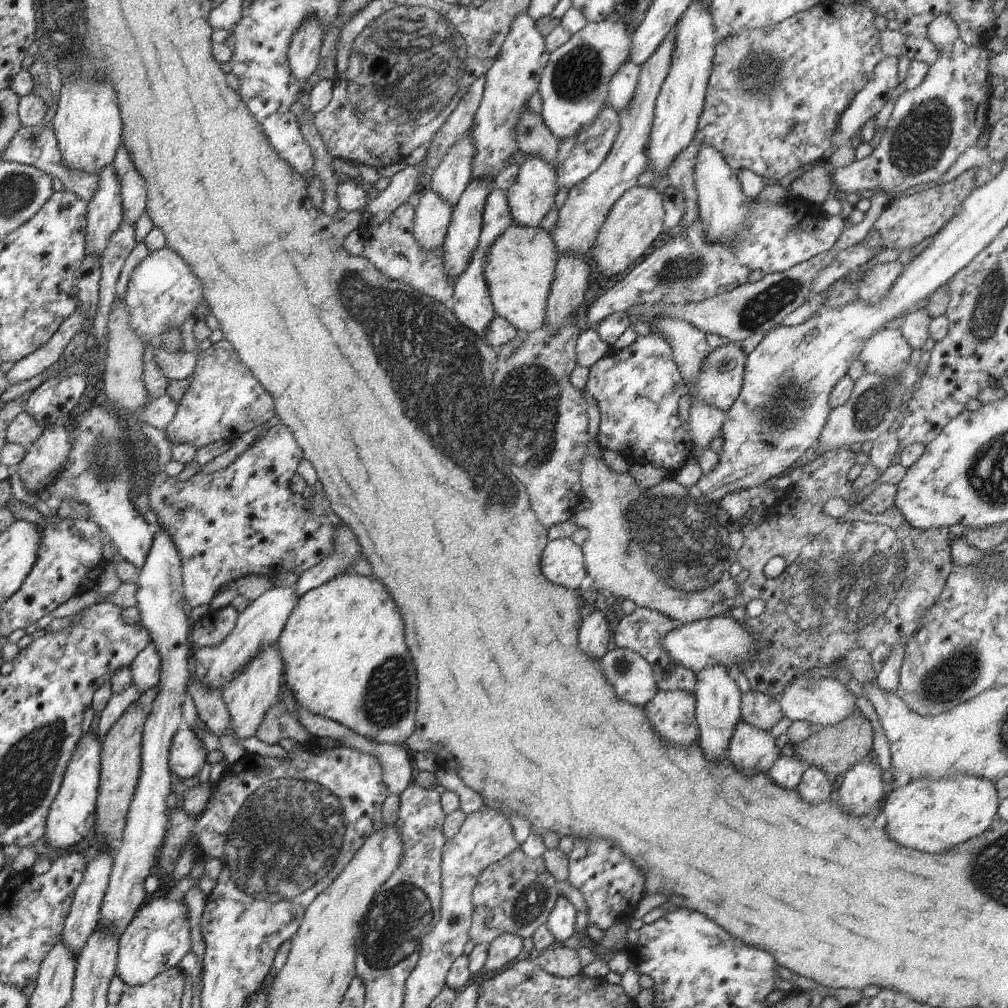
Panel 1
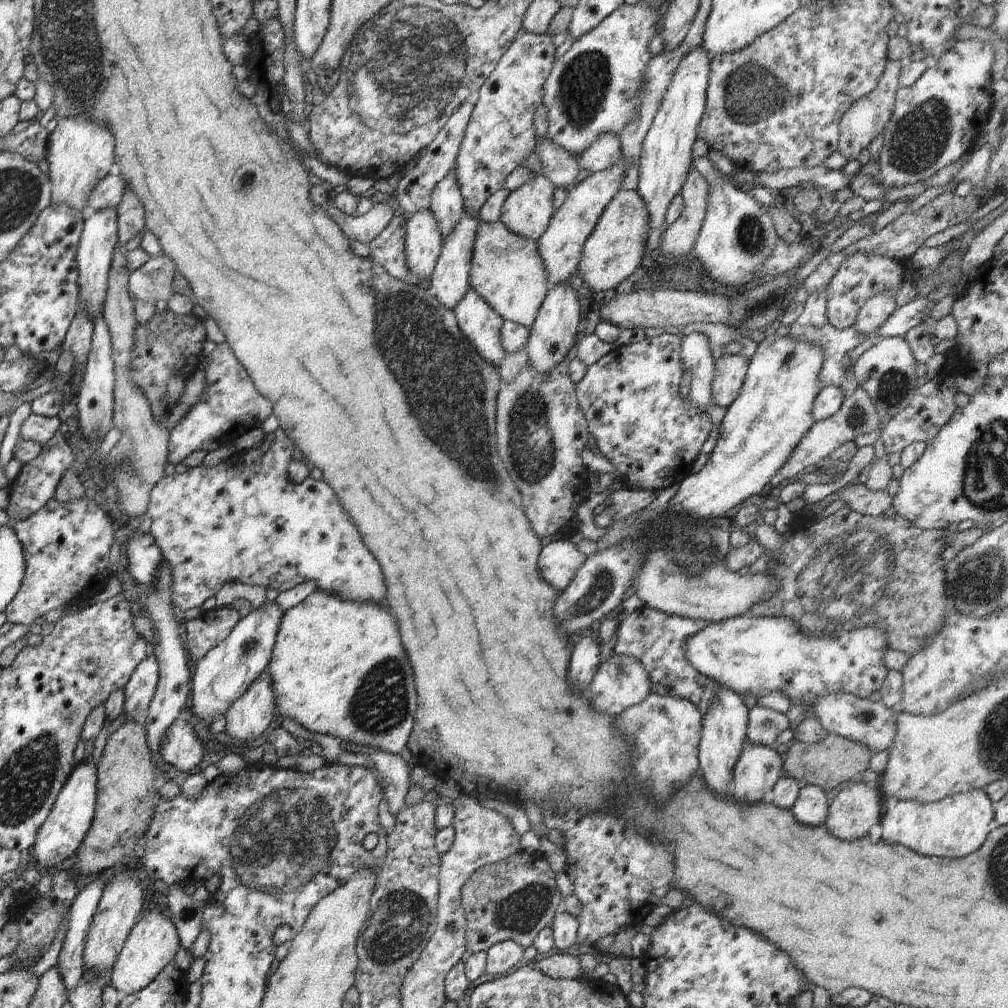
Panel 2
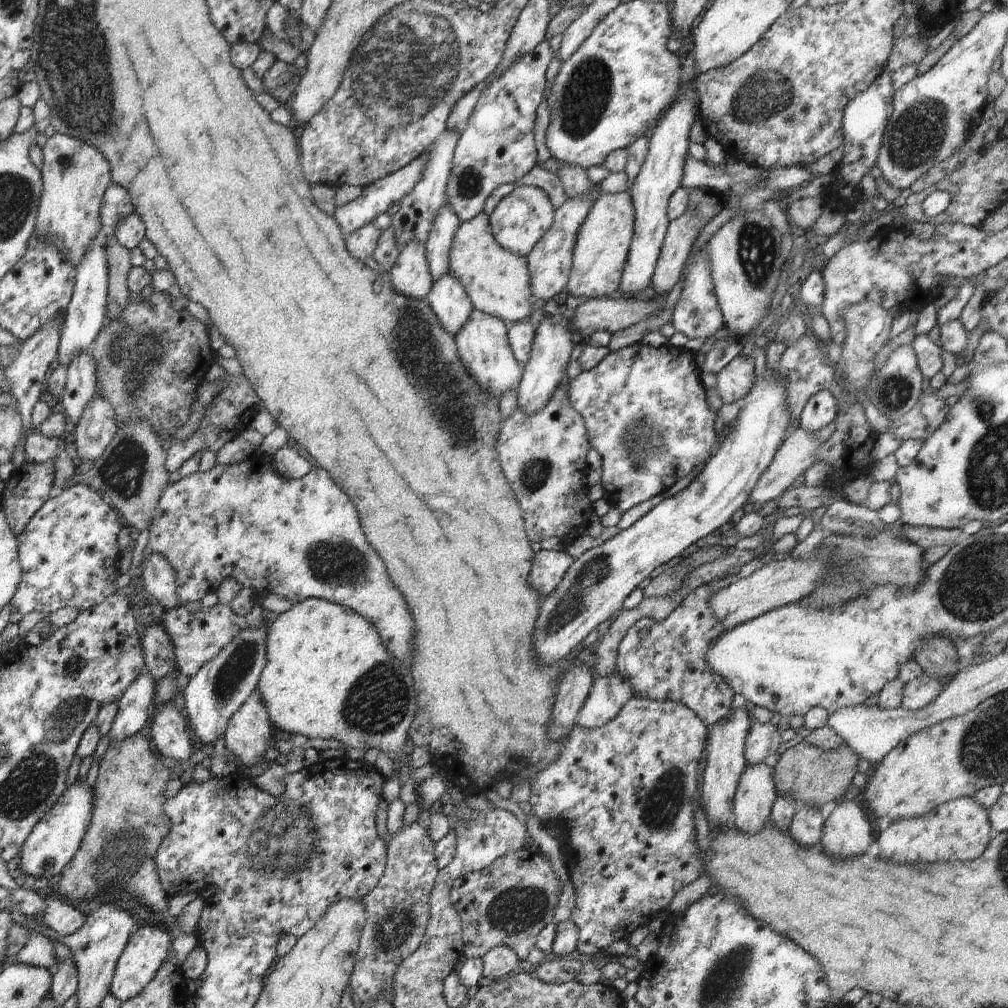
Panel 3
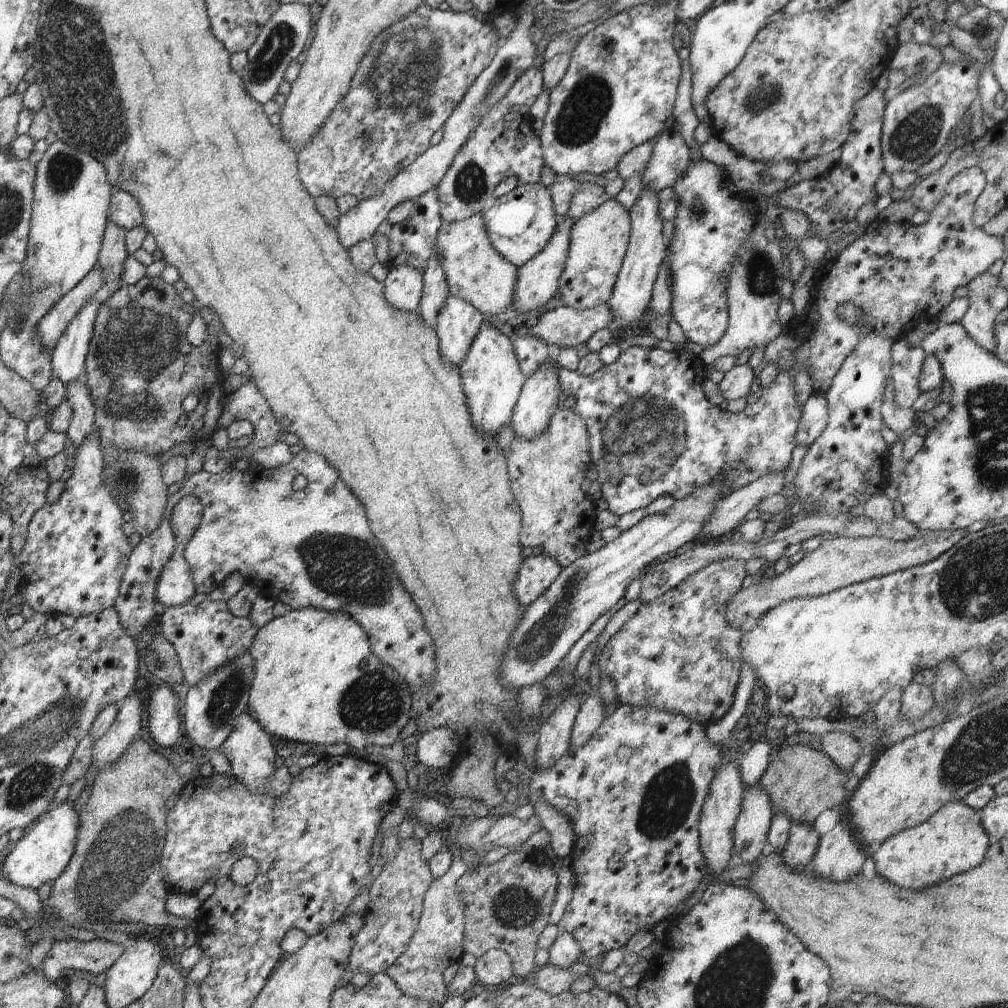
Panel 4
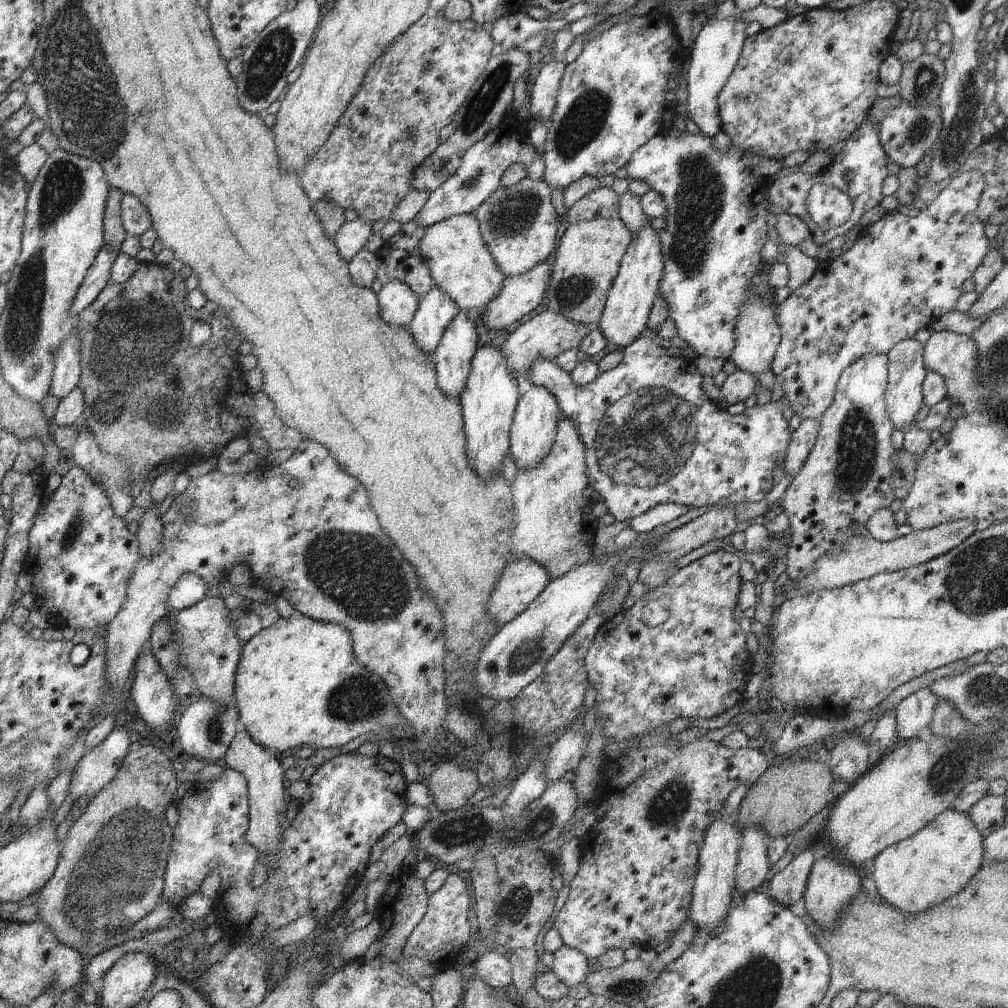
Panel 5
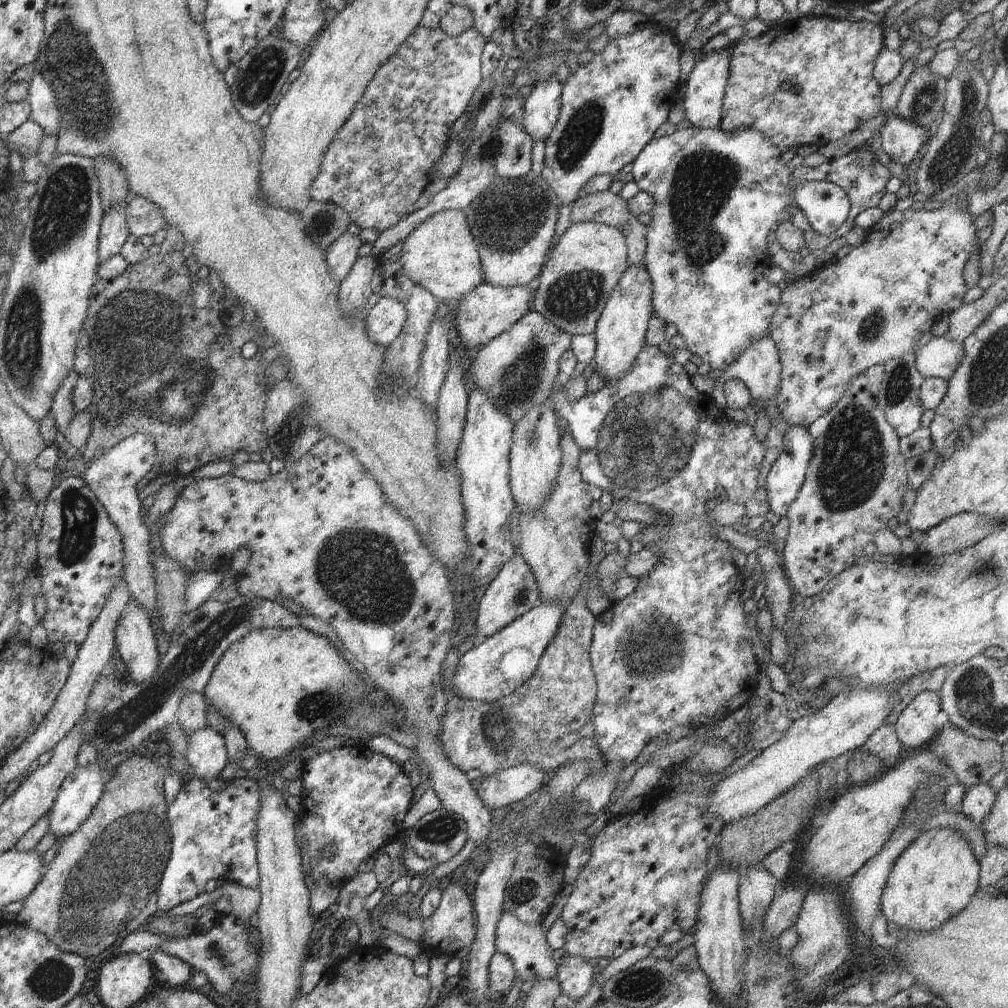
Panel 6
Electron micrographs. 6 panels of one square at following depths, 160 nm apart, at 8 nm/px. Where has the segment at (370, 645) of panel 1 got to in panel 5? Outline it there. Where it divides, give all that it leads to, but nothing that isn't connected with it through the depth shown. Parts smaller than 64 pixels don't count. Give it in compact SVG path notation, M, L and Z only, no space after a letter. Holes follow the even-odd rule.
M295 611L294 614L287 619L280 617L278 622L261 630L258 634L255 634L250 640L247 640L247 642L243 644L240 660L238 661L238 666L236 667L234 675L234 698L237 709L239 710L238 722L240 728L248 731L248 734L256 744L276 751L280 756L284 756L289 753L294 753L302 747L321 749L342 746L343 744L348 744L350 740L354 740L357 736L362 736L362 734L368 734L368 732L378 734L380 730L388 730L388 728L392 728L394 724L400 724L400 722L404 724L404 722L407 722L404 716L400 716L400 713L396 710L385 682L378 677L376 673L370 672L365 666L356 662L352 647L353 642L351 641L351 634L343 626L320 622L308 618L298 611Z

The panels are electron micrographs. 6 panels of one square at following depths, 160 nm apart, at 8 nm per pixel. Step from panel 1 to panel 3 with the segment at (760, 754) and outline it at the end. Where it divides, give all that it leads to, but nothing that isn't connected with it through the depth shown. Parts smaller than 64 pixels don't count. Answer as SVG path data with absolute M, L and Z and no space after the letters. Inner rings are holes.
M765 763L746 765L736 789L732 810L736 828L746 834L758 834L776 802L773 768Z

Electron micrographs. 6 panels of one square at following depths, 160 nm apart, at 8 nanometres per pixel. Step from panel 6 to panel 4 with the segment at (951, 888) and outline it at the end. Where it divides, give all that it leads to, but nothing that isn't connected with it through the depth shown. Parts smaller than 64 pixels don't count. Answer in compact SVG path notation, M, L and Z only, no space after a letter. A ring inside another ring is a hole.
M961 801L947 802L926 822L887 838L877 852L870 856L876 863L876 872L888 882L922 890L930 884L976 868L985 860L990 838L982 828L980 813Z

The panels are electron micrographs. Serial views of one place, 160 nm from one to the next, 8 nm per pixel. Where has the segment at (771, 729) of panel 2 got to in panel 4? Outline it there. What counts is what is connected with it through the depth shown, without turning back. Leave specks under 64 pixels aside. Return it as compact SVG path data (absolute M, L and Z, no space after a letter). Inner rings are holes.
M761 741L754 743L750 750L740 757L740 776L746 787L758 784L772 759L770 746Z

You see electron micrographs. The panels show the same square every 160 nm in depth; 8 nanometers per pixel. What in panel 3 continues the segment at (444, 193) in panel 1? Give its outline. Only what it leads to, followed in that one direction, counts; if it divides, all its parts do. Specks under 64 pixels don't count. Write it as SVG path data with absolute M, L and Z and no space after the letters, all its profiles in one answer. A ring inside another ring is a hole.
M451 205L439 208L438 216L433 220L432 228L425 245L426 260L434 282L449 272L451 242L455 230L462 224Z

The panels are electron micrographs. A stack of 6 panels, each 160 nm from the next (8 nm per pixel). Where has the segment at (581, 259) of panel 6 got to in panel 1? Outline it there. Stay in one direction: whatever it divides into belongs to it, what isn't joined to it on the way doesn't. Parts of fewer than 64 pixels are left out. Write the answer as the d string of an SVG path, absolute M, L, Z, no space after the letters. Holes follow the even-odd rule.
M636 185L625 192L610 209L588 254L588 258L596 262L598 273L608 278L614 274L622 274L628 266L632 266L665 231L664 217L665 208L658 190Z

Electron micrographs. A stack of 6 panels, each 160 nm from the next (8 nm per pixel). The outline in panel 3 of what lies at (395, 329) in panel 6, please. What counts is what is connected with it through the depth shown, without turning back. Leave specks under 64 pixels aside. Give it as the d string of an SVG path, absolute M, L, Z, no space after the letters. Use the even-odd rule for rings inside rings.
M410 241L389 270L390 284L402 296L426 300L434 283L426 260L425 245Z

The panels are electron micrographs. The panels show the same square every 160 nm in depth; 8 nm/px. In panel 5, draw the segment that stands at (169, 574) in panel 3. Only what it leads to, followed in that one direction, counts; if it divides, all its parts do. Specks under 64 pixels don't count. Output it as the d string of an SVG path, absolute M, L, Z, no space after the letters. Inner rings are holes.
M184 573L169 590L168 600L171 612L190 608L206 598L208 584L194 573Z

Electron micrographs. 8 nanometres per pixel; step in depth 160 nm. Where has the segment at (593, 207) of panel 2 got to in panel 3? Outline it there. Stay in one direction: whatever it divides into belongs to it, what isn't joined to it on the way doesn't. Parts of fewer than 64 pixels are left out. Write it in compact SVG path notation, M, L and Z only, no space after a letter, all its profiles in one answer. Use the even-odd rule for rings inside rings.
M594 184L584 197L568 198L560 208L555 209L552 226L525 257L531 293L536 300L540 298L540 300L548 301L567 287L577 230L580 228L581 222L584 222L592 203L601 194L599 184Z

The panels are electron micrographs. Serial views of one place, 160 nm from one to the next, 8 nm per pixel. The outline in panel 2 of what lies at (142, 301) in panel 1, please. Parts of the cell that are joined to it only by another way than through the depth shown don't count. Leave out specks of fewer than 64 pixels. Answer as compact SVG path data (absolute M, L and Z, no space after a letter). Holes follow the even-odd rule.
M164 254L151 257L142 267L129 274L128 288L135 299L155 302L169 300L172 280L177 272L174 261Z

